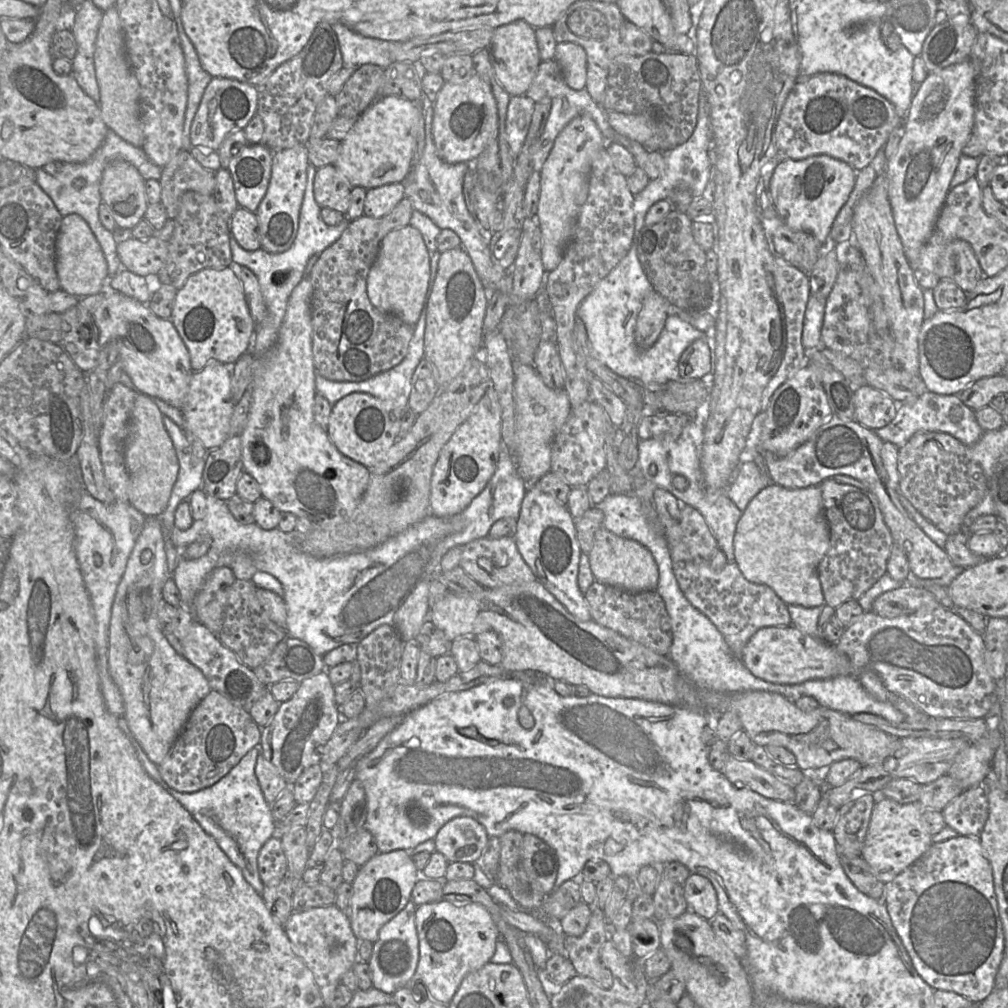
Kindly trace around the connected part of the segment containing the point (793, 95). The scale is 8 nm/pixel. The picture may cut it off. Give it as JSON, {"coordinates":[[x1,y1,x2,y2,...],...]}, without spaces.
{"coordinates":[[817,73,808,78,800,78,786,98,776,126,776,156,781,160,802,160,825,154,848,163,858,173,871,164,878,151,887,143,890,134,902,127,903,121,895,106,872,88,841,74]]}

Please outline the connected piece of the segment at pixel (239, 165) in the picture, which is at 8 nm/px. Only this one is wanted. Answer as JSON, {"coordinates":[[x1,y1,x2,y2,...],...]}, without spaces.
{"coordinates":[[248,143,225,166,233,179,237,203,256,212,266,194,272,172,273,152,265,144]]}

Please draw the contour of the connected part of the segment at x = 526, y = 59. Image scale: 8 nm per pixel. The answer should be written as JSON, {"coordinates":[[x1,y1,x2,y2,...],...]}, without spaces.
{"coordinates":[[516,20,494,28,487,47,495,76,511,96,525,95,542,61,535,36,535,28,524,20]]}

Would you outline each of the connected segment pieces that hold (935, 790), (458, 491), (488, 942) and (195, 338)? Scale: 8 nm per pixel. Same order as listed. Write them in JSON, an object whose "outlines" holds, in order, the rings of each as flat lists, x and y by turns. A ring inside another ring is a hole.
{"outlines":[[[949,774,943,775,933,782,921,786,921,794,918,804,923,809,942,809,964,789]],[[489,386,470,416,455,430,442,448,433,468,430,513,448,517,463,511,493,476,500,453,501,406,493,386]],[[440,900,419,905,415,913,415,925,419,941,419,961,406,987,417,1000,431,997,433,1001,446,1005,450,1003,466,975,491,962,496,943,501,938,491,914,479,903,456,905]],[[234,265,222,269,205,268,189,276,183,287,176,293,171,321,189,352,194,372,201,371,210,360,234,365,251,349,251,339,256,328,241,281,234,272]]]}

